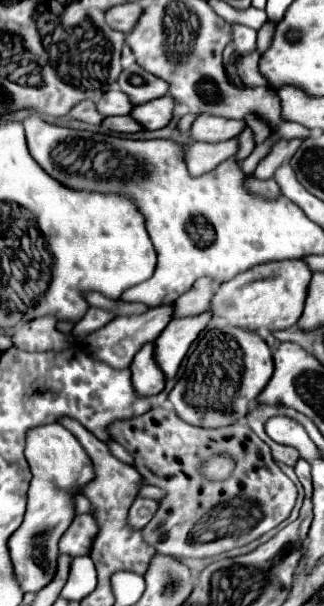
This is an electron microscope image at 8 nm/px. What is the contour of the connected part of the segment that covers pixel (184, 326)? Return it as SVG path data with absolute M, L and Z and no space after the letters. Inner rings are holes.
M211 312L191 316L191 318L179 318L171 320L167 328L159 334L155 340L155 362L163 370L167 378L173 378L191 346L191 342L199 336L199 332L209 322Z

